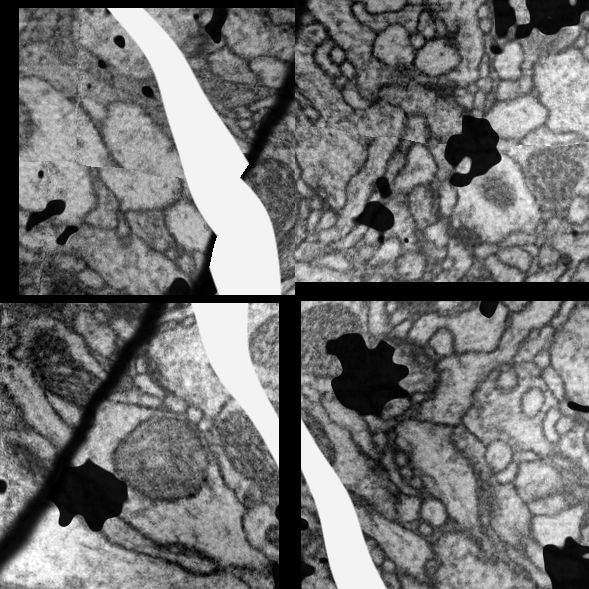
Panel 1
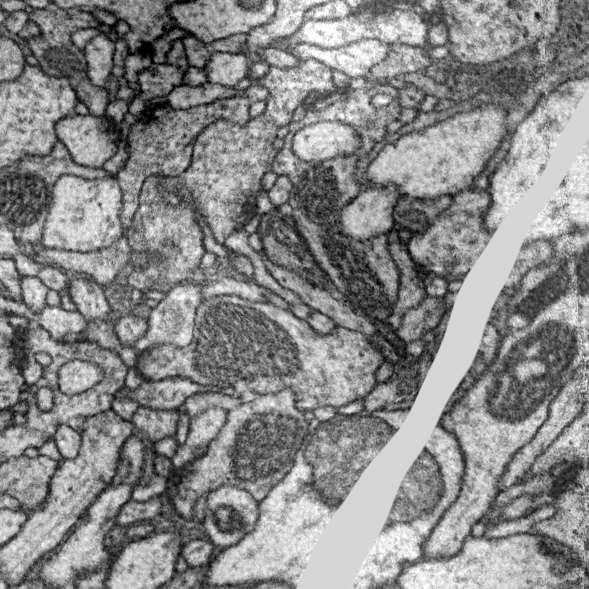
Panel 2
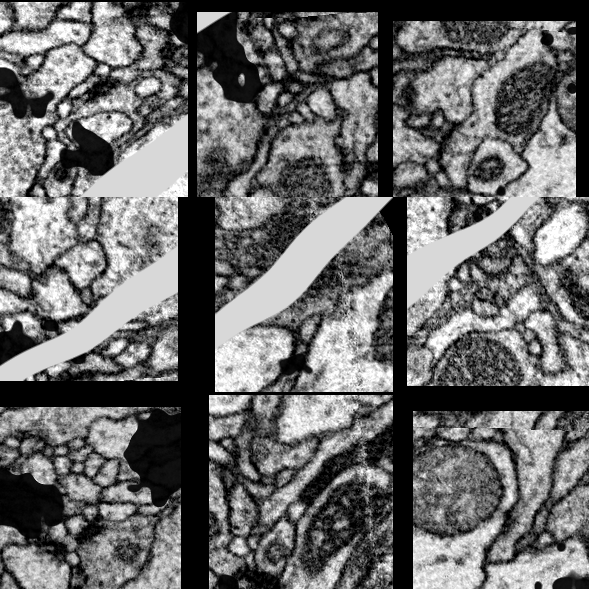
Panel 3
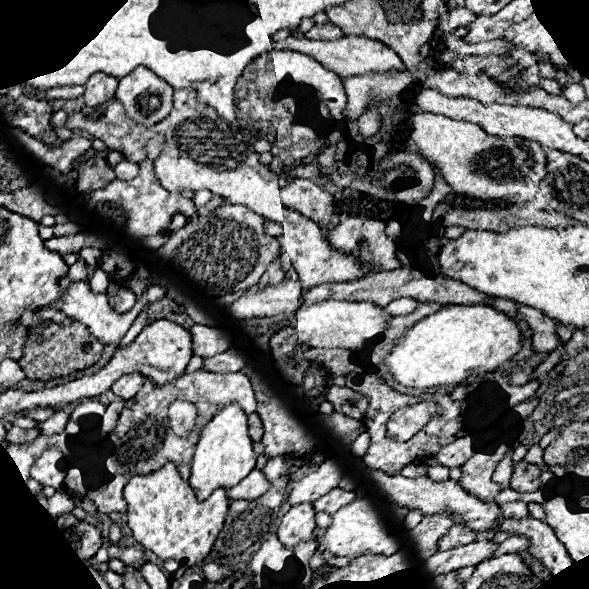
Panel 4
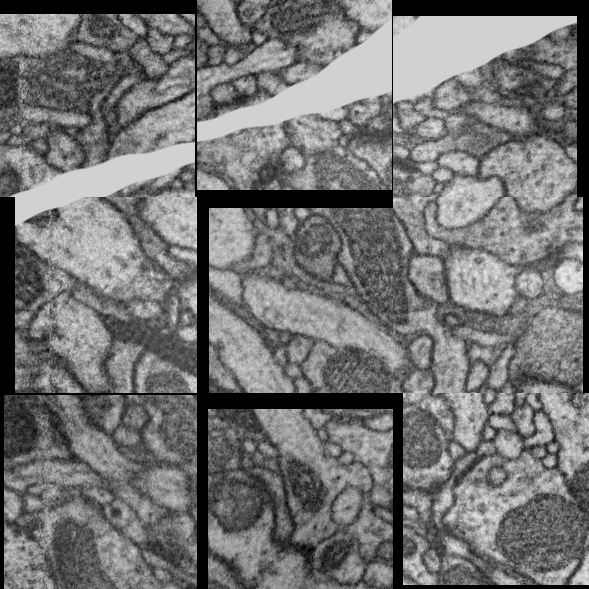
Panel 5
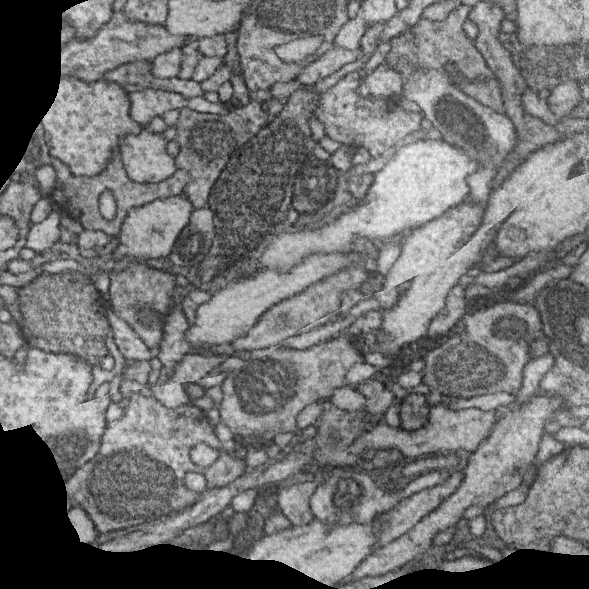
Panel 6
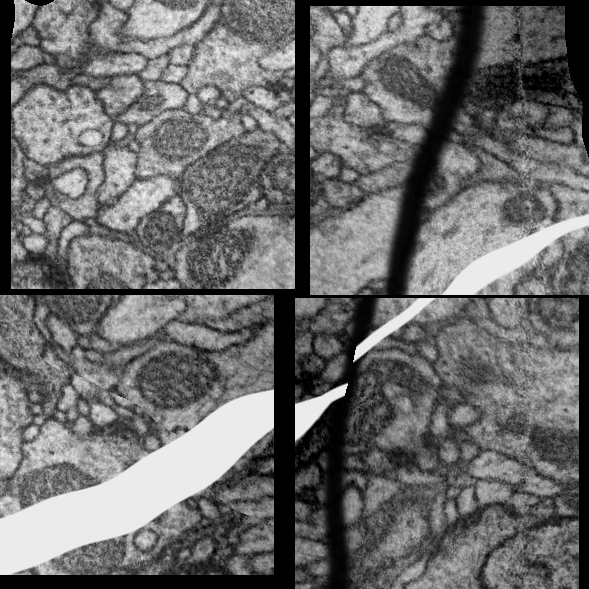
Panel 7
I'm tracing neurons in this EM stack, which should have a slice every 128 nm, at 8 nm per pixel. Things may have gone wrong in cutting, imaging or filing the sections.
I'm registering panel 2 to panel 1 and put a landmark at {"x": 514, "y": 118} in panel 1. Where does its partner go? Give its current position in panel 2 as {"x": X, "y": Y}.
{"x": 85, "y": 138}

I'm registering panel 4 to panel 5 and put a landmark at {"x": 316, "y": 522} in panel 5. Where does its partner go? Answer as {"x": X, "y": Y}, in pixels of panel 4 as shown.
{"x": 190, "y": 111}

